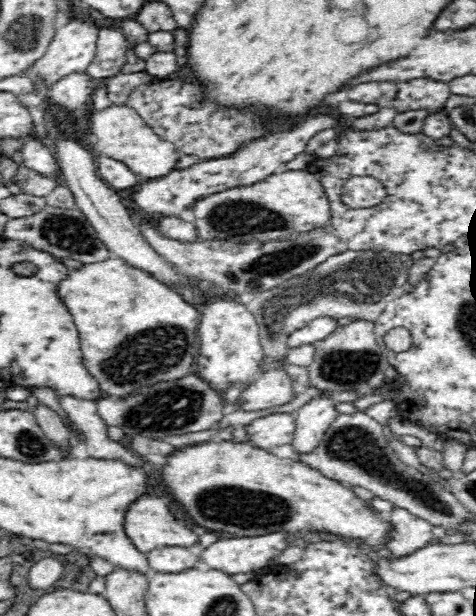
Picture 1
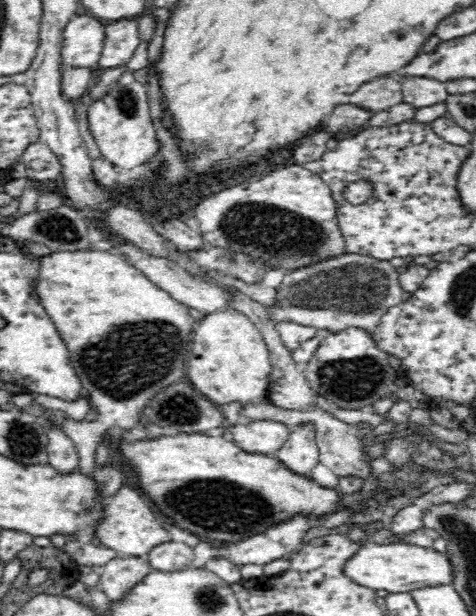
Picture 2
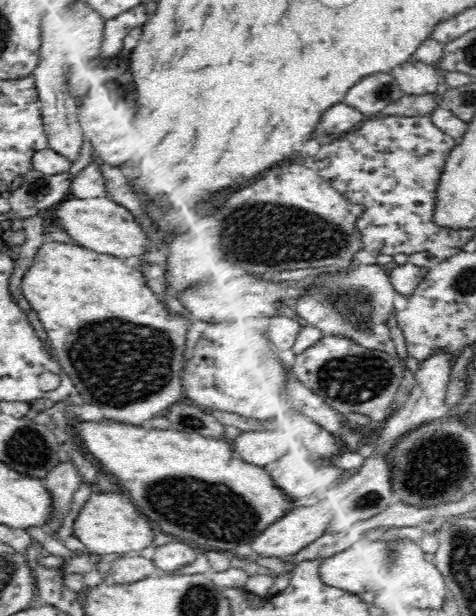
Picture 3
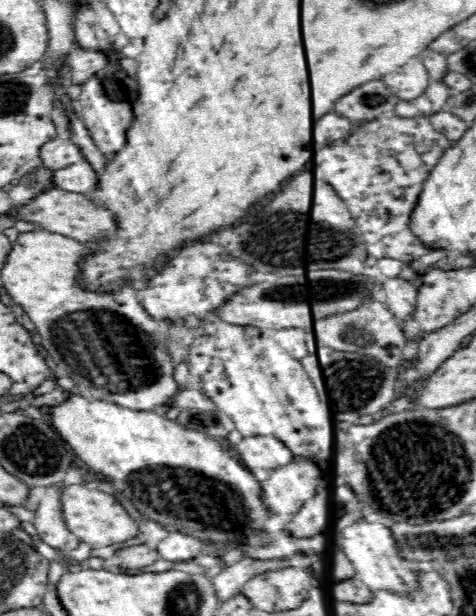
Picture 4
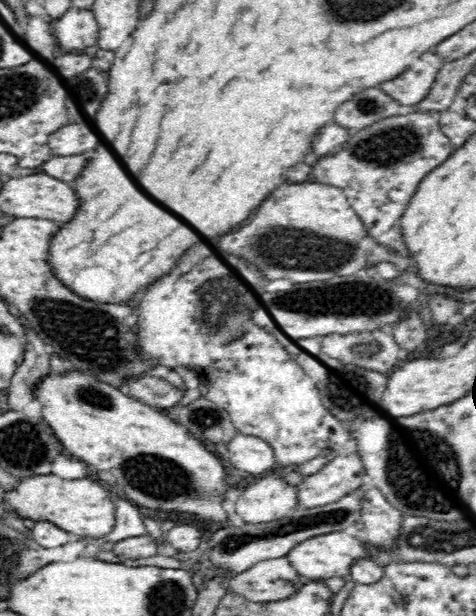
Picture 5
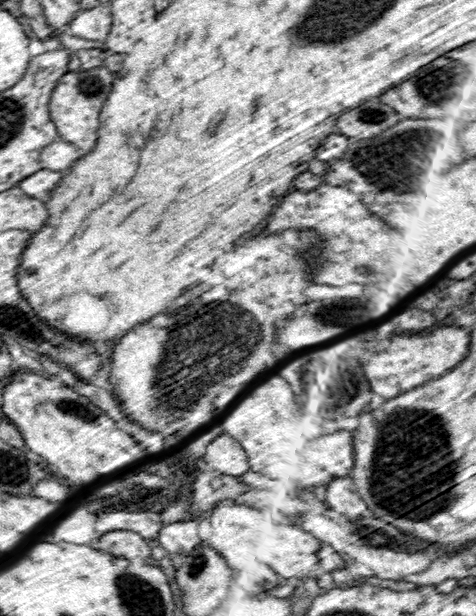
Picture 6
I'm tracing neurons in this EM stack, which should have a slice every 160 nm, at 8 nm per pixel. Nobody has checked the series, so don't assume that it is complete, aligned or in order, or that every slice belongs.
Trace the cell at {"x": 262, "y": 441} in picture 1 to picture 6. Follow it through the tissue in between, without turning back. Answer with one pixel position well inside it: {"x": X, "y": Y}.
{"x": 227, "y": 456}

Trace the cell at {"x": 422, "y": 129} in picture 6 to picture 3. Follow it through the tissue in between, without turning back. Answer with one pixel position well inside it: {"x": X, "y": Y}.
{"x": 392, "y": 169}

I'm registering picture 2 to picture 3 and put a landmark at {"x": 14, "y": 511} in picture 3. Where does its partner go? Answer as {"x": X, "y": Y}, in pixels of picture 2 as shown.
{"x": 11, "y": 506}

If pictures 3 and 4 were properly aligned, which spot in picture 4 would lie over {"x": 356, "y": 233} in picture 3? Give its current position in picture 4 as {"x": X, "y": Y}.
{"x": 349, "y": 238}

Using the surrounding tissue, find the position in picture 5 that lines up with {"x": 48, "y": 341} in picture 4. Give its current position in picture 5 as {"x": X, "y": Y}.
{"x": 51, "y": 334}

